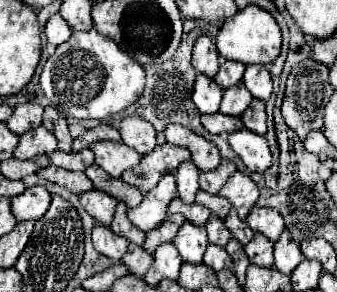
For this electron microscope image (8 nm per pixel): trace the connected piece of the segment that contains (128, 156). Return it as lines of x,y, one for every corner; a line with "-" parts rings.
97,141
91,143
89,149
95,153
95,163
115,179
119,179
125,169
135,167
141,159
137,151
133,151
125,143
115,141

